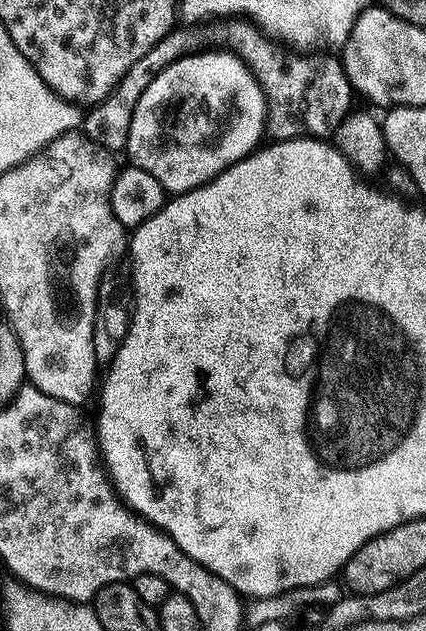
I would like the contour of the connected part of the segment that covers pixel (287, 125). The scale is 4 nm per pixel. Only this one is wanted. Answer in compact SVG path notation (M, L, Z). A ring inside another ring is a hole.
M228 16L223 20L208 20L203 24L188 24L183 28L185 30L173 28L165 38L158 40L158 44L154 48L150 48L150 52L146 52L146 56L142 56L142 60L137 60L134 68L130 68L130 72L126 72L126 76L122 76L122 80L118 80L118 84L110 92L110 96L97 102L83 115L82 130L88 135L88 138L107 150L123 151L128 144L130 120L134 116L134 108L138 104L138 100L142 100L142 92L146 92L146 88L150 88L152 75L170 68L170 64L174 64L179 58L185 58L187 54L198 54L209 48L223 48L230 54L236 54L258 80L264 93L264 103L267 106L266 134L269 139L283 140L304 135L309 138L327 139L329 136L335 135L338 124L342 124L342 120L353 109L354 91L352 85L348 83L344 63L339 57L331 58L328 54L291 54L290 51L283 50L283 48L288 48L269 37L255 21L244 16Z

